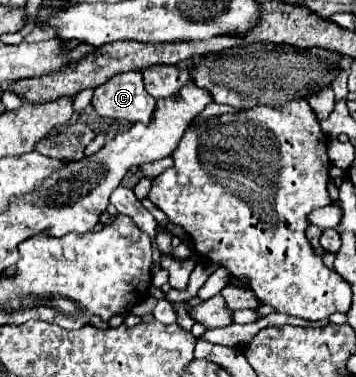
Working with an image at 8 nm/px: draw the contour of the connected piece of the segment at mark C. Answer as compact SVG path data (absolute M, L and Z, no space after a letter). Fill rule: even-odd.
M136 71L118 73L104 85L96 87L92 105L98 115L108 119L126 119L130 123L148 123L156 99L144 89L142 75Z

